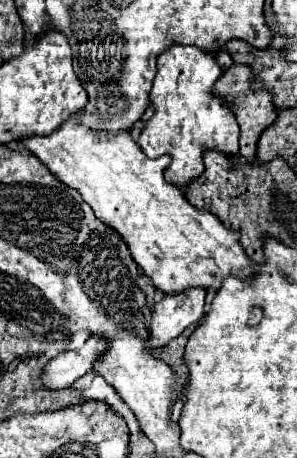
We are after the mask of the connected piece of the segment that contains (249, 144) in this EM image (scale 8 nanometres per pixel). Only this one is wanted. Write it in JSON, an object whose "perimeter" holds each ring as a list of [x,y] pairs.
{"perimeter":[[[231,66],[213,86],[213,94],[217,96],[223,96],[229,106],[233,108],[233,114],[237,116],[237,124],[241,126],[241,150],[239,154],[247,160],[247,162],[255,162],[255,152],[257,152],[257,140],[261,136],[261,132],[265,128],[269,128],[275,118],[277,118],[277,108],[273,106],[271,102],[271,94],[265,92],[265,90],[251,90],[251,84],[253,84],[253,78],[251,78],[251,70],[247,66]]]}

